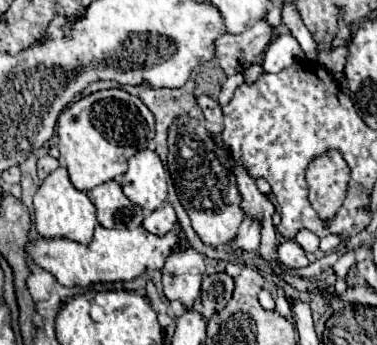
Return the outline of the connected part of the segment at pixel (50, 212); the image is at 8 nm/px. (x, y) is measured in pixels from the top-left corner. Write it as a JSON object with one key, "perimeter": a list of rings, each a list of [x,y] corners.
{"perimeter":[[[61,164],[55,172],[51,172],[41,186],[37,188],[35,200],[35,228],[39,232],[39,236],[43,238],[69,238],[75,240],[79,244],[89,244],[93,238],[93,228],[97,224],[95,218],[95,206],[91,204],[91,200],[87,198],[85,192],[79,192],[73,188],[69,176],[67,176],[67,168],[65,164]]]}

